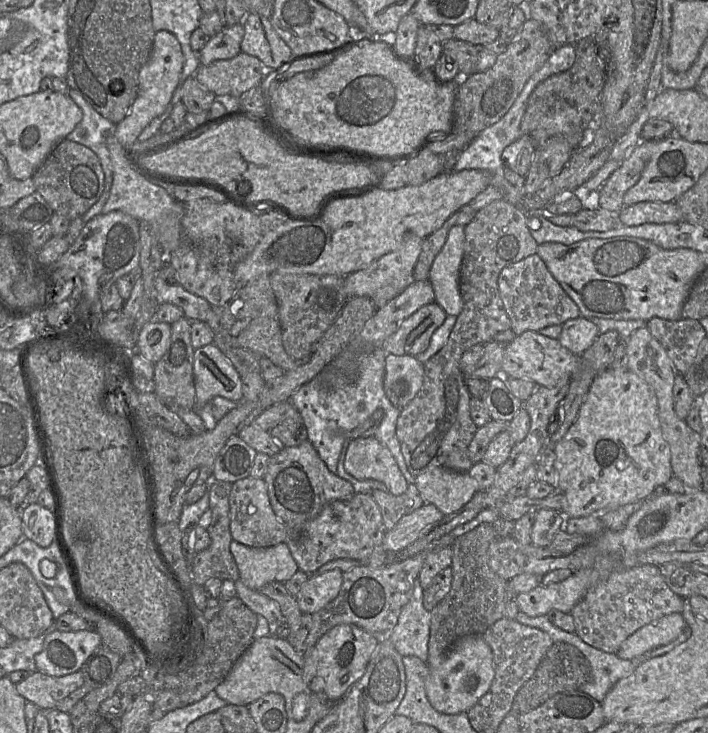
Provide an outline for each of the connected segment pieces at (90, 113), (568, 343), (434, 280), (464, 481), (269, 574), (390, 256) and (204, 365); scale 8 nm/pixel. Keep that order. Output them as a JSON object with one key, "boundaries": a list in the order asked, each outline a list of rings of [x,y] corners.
{"boundaries":[[[[68,89],[67,94],[81,109],[82,120],[65,139],[79,143],[93,151],[98,156],[104,171],[104,191],[98,201],[82,216],[84,226],[92,218],[101,214],[110,196],[113,171],[110,152],[106,144],[106,137],[113,131],[116,124],[95,111],[78,91]]],[[[579,316],[562,325],[558,338],[560,344],[576,356],[588,350],[599,336],[597,326],[591,319]]],[[[452,226],[444,246],[431,265],[428,278],[434,290],[435,303],[447,315],[455,317],[463,309],[459,279],[464,243],[465,226]]],[[[444,466],[433,467],[414,478],[424,503],[435,505],[445,515],[458,511],[468,503],[479,490],[477,481],[468,473],[457,472]]],[[[232,540],[229,550],[237,565],[239,579],[253,590],[260,591],[262,587],[272,582],[284,583],[299,570],[285,542],[271,547],[248,547]]],[[[406,232],[400,248],[381,256],[367,268],[345,276],[344,291],[347,300],[365,296],[372,300],[377,309],[380,309],[398,296],[415,281],[414,268],[421,253],[423,240],[412,232]]],[[[215,344],[194,351],[193,374],[196,409],[216,396],[236,403],[243,401],[241,377]]]]}

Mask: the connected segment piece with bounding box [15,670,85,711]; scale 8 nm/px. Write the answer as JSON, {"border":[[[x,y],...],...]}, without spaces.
{"border":[[[80,670],[60,677],[35,671],[26,680],[15,684],[15,688],[26,702],[31,702],[40,710],[46,711],[55,709],[57,703],[82,687],[84,683]]]}

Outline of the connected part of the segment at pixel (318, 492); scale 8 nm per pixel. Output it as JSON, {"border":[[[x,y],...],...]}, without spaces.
{"border":[[[309,440],[304,441],[298,446],[282,447],[277,454],[271,456],[263,479],[267,485],[272,509],[283,524],[301,523],[311,520],[320,513],[325,505],[337,500],[349,500],[355,494],[351,483],[328,469]]]}

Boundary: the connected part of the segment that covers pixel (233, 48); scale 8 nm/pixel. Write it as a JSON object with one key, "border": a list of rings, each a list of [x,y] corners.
{"border":[[[242,23],[222,28],[216,35],[209,38],[204,47],[198,52],[201,65],[209,65],[217,60],[232,59],[240,52],[244,36]]]}

